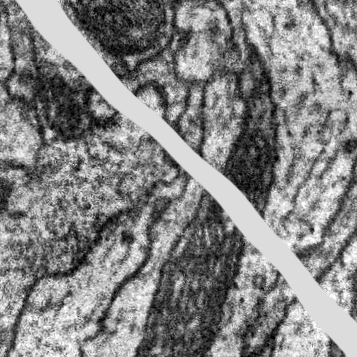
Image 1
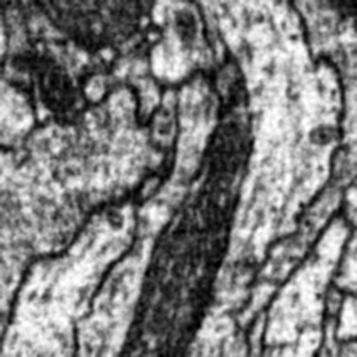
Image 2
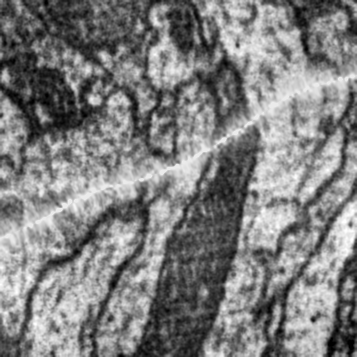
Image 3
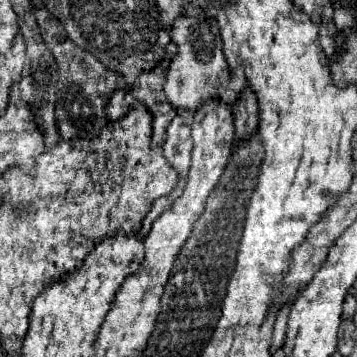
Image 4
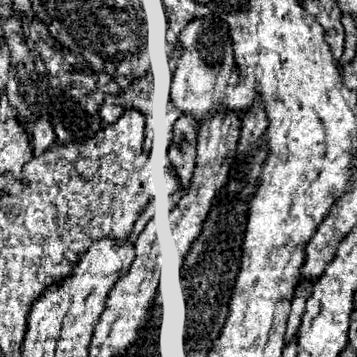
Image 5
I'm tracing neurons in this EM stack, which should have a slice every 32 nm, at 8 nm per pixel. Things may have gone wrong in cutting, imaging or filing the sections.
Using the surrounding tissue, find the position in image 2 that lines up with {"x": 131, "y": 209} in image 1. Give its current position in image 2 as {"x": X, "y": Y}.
{"x": 119, "y": 191}

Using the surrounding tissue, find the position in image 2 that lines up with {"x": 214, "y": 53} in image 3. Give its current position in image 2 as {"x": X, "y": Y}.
{"x": 217, "y": 55}

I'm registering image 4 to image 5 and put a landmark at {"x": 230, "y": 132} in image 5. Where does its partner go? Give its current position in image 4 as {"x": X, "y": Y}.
{"x": 222, "y": 133}

